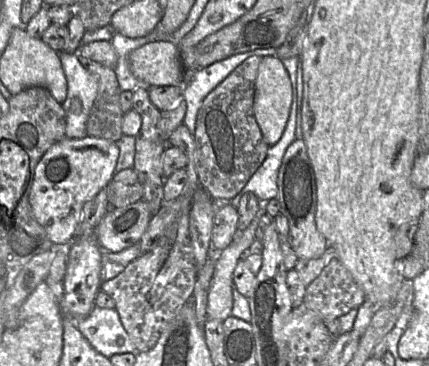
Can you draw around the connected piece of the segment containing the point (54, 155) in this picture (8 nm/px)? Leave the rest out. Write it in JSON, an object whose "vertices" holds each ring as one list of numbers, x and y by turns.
{"vertices":[[86,136,81,139,64,137,53,144,38,162,29,195,29,203,36,221,45,229,48,238,57,247,66,247,73,234,78,230,84,205,111,181,116,173,115,167,119,152,120,149,116,142,111,140,94,136]]}

